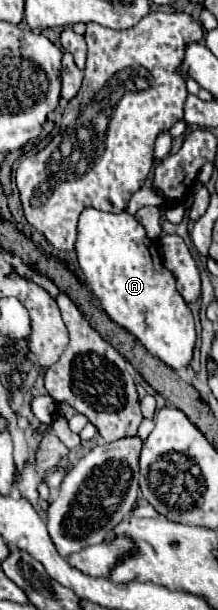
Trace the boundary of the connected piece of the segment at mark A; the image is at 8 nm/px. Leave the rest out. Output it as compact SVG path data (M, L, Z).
M84 209L78 221L76 257L84 271L86 285L100 299L112 321L132 333L154 357L174 371L188 367L196 343L194 317L182 295L176 291L174 275L164 267L158 243L148 239L134 215Z

